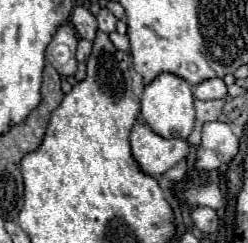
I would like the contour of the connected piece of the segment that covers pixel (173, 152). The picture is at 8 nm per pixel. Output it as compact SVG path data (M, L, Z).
M137 122L131 130L131 152L139 168L157 178L189 156L189 144L181 138L161 138Z

